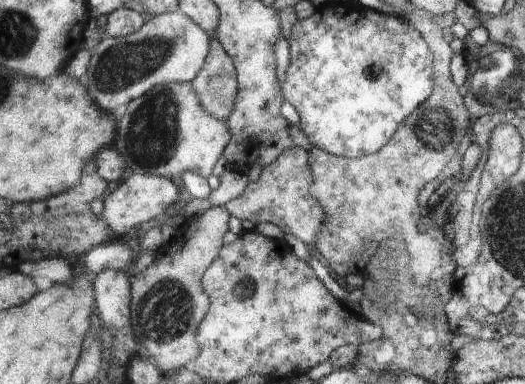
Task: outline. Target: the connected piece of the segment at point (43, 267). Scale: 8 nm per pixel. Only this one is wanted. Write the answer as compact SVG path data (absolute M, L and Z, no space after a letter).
M65 258L28 260L19 269L37 281L40 291L54 284L68 284L74 275L73 264Z

